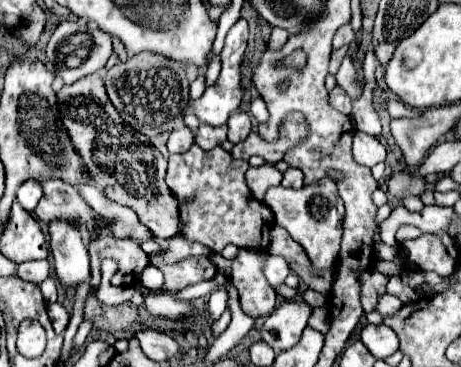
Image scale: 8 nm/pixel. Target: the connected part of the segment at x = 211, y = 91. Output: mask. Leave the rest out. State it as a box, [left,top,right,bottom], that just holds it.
[195,19,249,125]

